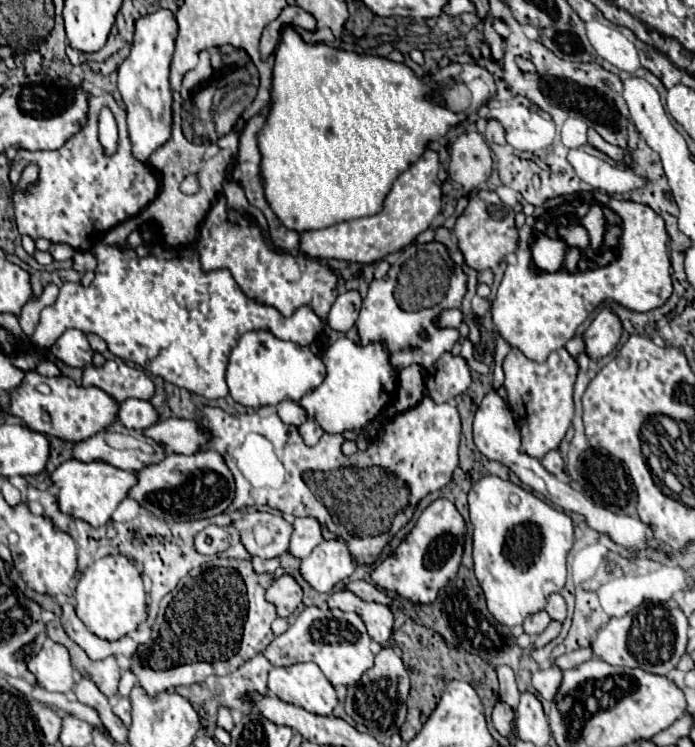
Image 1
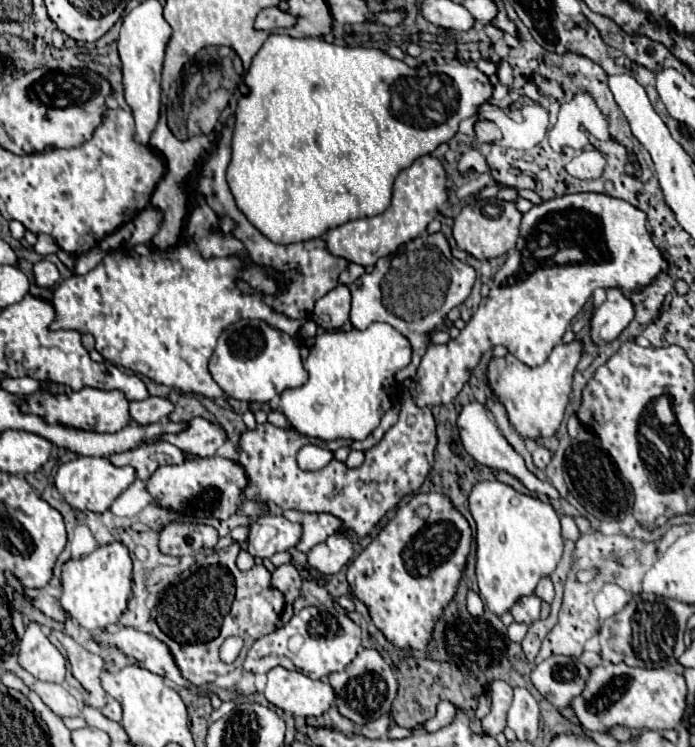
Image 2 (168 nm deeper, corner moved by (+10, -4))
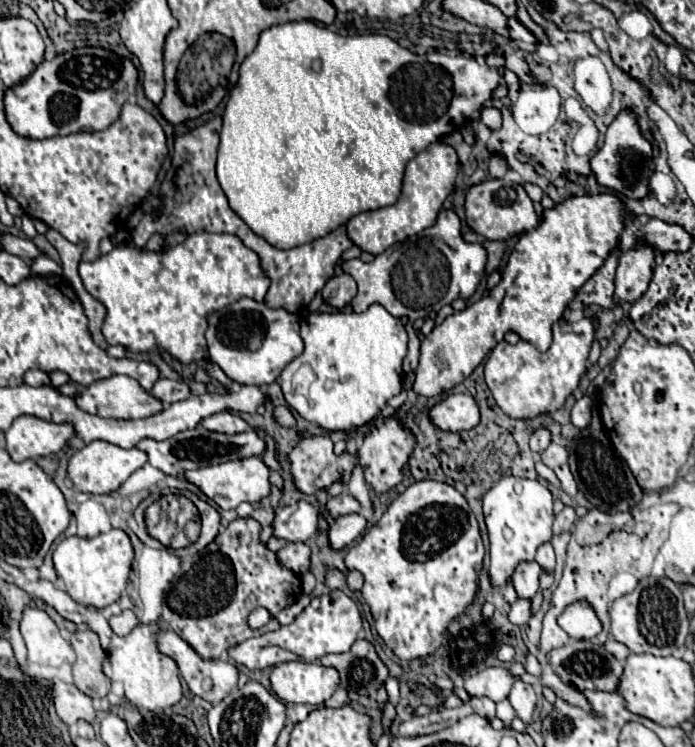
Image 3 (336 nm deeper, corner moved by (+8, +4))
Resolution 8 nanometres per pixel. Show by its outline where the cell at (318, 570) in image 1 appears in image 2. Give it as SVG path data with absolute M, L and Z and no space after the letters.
M334 533L324 543L316 545L308 553L308 563L316 567L322 575L338 573L354 555L354 543L346 533Z

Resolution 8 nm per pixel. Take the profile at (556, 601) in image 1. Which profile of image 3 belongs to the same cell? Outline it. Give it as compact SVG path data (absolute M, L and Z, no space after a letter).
M542 545L542 547L538 547L536 563L538 563L546 573L554 573L556 559L554 559L554 549L552 549L552 545Z

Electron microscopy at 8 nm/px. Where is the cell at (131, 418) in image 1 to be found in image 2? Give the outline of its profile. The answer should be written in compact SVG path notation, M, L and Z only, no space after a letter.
M148 397L144 401L130 403L130 417L140 425L164 421L172 411L174 411L174 405L164 397Z

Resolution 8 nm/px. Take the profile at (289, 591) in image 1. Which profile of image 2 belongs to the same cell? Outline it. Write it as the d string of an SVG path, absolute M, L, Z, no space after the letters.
M292 563L276 567L276 571L272 573L272 587L280 589L284 593L286 603L294 603L296 597L300 595L300 587L302 587L298 569Z

